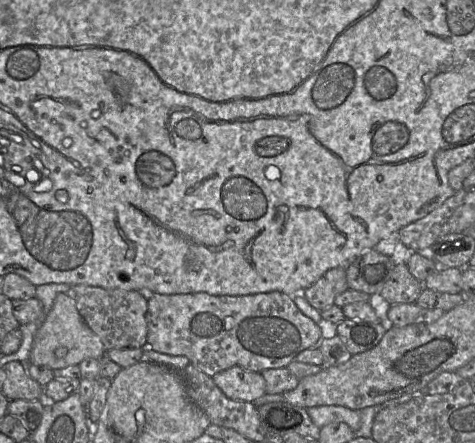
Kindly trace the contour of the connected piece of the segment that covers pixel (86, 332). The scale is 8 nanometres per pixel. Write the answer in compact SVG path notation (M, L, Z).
M66 293L58 294L51 310L35 334L29 362L58 370L78 366L85 359L100 360L104 355L106 355L106 349L102 341L85 323L75 301Z

